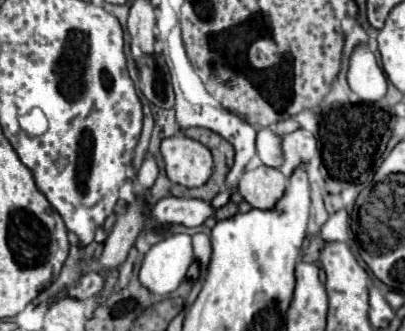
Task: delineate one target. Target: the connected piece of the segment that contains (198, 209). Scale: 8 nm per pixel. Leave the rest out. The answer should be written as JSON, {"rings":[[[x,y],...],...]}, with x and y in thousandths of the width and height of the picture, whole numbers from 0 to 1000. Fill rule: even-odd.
{"rings":[[[407,595],[383,619],[363,619],[363,650],[398,674],[437,674],[457,686],[491,686],[516,656],[531,650],[531,631],[511,607],[462,601],[462,595]]]}

